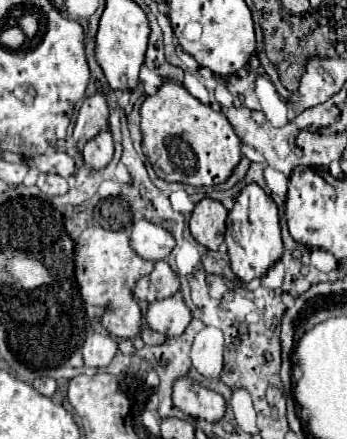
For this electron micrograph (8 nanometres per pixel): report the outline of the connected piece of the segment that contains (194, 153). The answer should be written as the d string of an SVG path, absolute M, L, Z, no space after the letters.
M163 79L155 95L147 95L141 109L141 135L145 155L155 173L165 181L189 185L219 185L235 169L241 159L241 141L227 117L211 105L195 99L185 87Z

